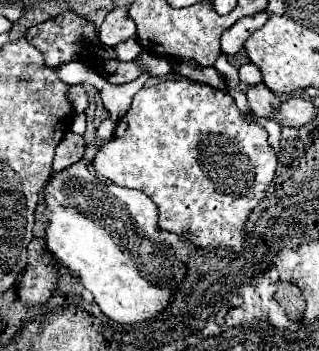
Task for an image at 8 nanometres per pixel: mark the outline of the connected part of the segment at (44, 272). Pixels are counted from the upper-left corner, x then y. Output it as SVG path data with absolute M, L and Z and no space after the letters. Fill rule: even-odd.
M33 239L29 243L29 263L23 273L17 293L29 305L45 303L57 291L57 265L41 257L45 251L45 239Z

